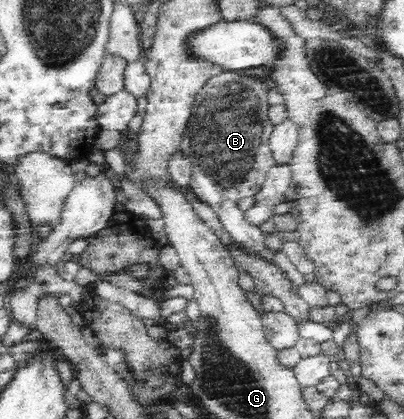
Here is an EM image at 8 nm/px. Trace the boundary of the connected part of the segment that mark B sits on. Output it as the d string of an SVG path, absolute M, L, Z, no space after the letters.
M221 68L195 97L191 118L179 149L191 162L191 191L211 206L226 230L244 247L258 252L260 258L274 263L274 253L264 246L264 233L252 226L238 208L238 200L254 197L263 188L267 173L274 165L270 136L275 124L268 116L268 80L258 74Z

